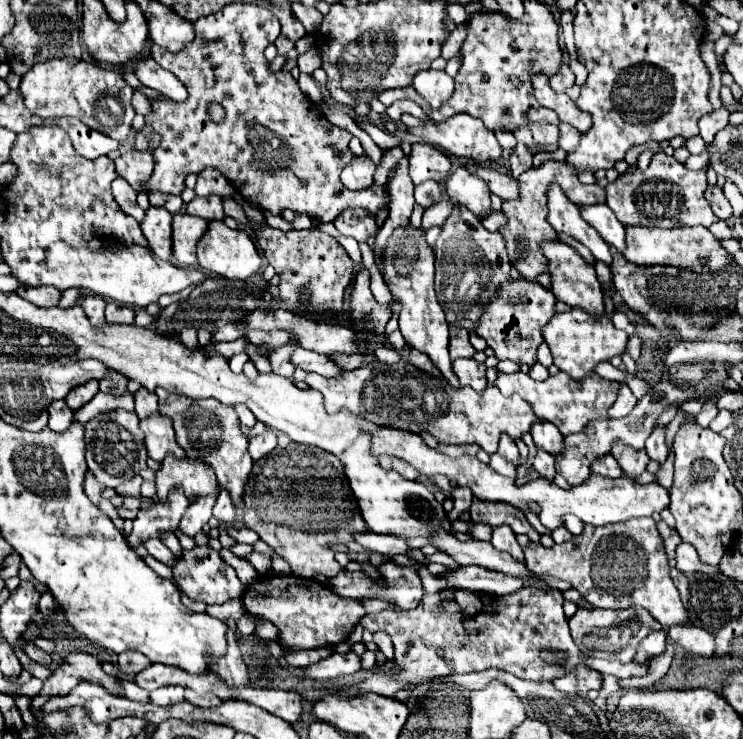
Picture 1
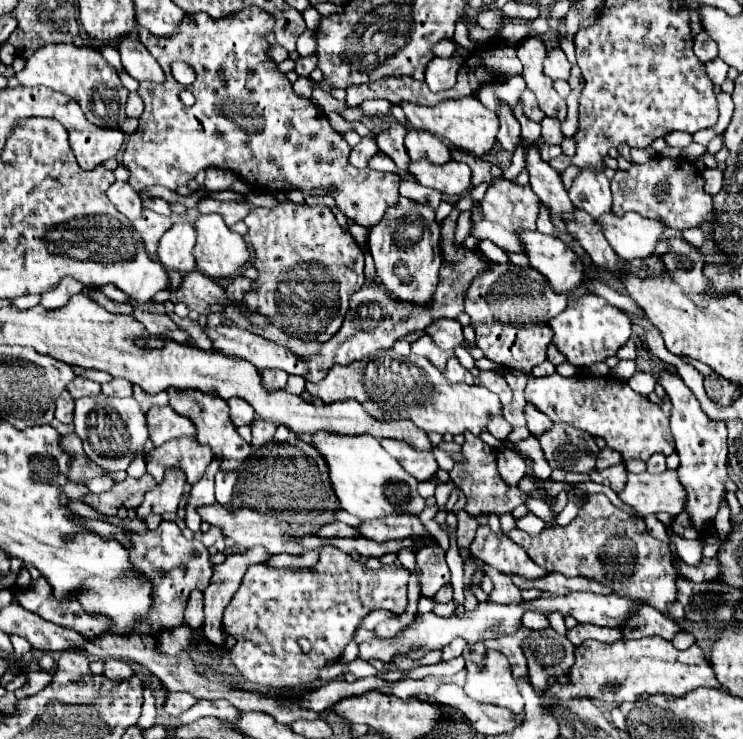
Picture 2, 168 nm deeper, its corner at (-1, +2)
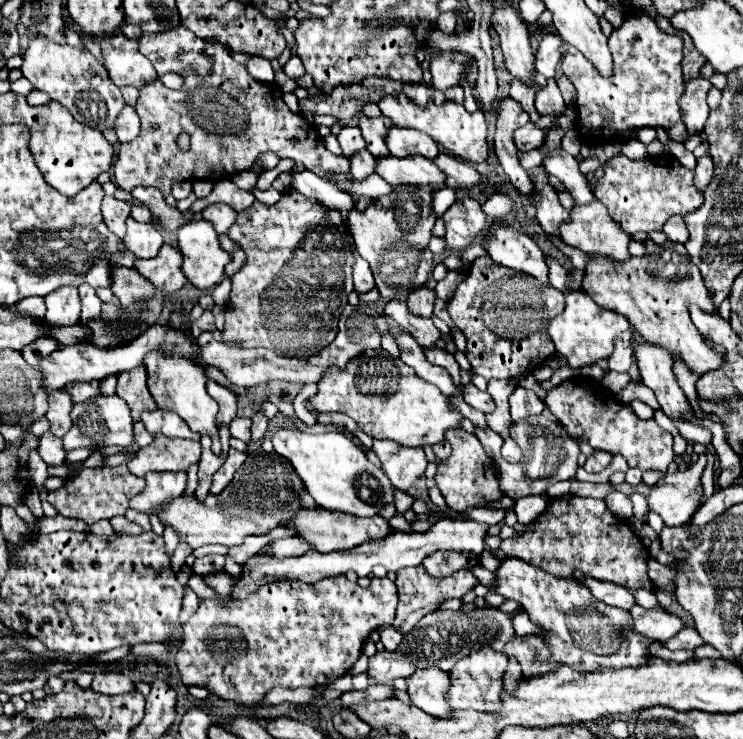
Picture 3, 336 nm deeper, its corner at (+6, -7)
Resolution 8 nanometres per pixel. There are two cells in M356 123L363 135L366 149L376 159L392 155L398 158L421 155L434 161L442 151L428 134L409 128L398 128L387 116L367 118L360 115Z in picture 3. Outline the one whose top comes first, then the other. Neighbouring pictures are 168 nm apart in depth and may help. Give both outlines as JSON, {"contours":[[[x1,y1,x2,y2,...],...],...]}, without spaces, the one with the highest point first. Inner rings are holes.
{"contours":[[[360,115,357,117,356,123,363,135,366,149,374,158,392,156,385,143,388,129,394,126,391,119,387,119,387,116,383,115,378,118,367,118,365,115]],[[395,125,388,129,385,143,391,155,398,158,421,155,434,161,442,151,428,134,409,128,398,128]]]}

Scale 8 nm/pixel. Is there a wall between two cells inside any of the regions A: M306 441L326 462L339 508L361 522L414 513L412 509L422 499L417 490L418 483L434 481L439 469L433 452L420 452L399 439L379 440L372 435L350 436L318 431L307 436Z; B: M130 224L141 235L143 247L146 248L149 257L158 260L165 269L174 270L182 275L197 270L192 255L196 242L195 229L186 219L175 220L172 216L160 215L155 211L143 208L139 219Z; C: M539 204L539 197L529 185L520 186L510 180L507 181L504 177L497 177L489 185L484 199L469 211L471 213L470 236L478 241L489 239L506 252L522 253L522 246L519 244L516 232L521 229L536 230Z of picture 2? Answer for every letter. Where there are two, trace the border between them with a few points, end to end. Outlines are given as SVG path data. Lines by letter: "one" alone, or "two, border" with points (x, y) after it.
A: two, border (380, 440), (379, 444), (418, 482)
B: two, border (175, 220), (158, 239), (156, 258)
C: one

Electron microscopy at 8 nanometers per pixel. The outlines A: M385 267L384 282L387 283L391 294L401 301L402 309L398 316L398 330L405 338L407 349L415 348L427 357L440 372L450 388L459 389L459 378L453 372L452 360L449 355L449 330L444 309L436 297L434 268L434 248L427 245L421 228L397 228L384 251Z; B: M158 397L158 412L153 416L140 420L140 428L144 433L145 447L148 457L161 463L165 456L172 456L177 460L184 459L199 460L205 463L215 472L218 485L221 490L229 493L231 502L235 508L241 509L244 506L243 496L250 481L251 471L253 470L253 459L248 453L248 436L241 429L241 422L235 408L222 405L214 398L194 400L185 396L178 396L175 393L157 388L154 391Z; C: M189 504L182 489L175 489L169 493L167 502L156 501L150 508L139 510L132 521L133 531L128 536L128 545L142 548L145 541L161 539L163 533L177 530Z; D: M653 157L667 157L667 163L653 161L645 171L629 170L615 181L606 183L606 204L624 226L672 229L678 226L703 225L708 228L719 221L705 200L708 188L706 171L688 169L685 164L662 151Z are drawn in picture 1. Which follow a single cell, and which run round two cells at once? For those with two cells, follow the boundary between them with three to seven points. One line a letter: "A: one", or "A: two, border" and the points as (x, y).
A: one
B: two, border (158, 412), (161, 412), (171, 420), (176, 443), (186, 455)
C: one
D: one

